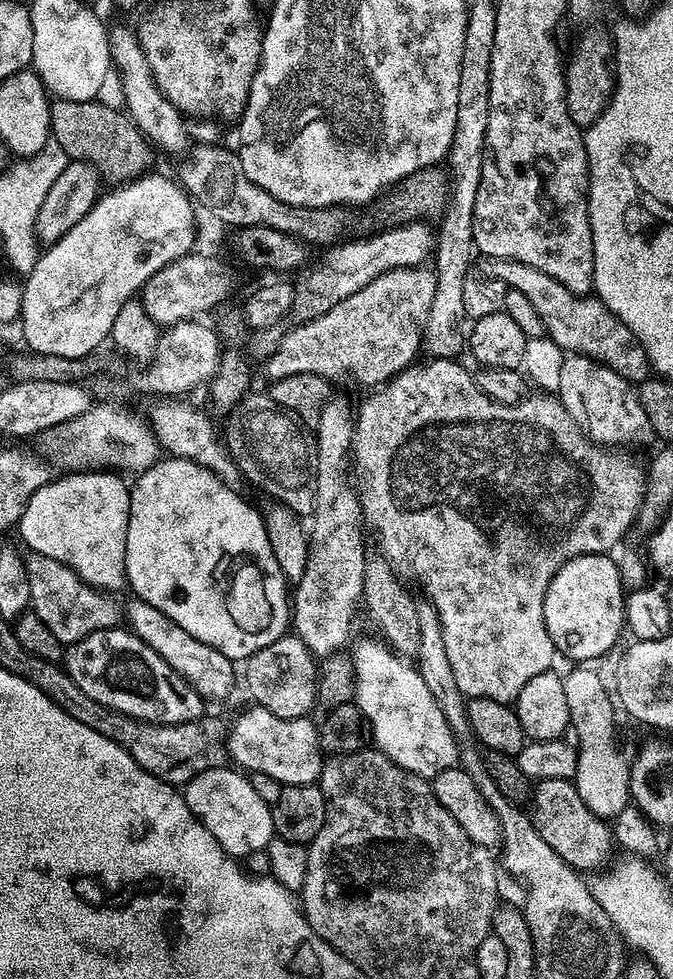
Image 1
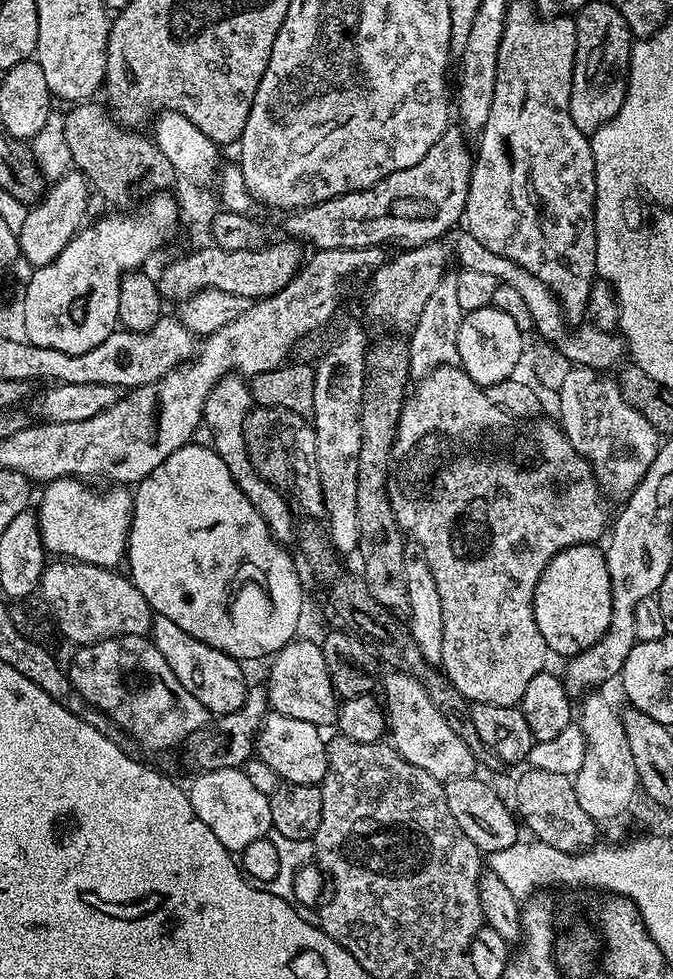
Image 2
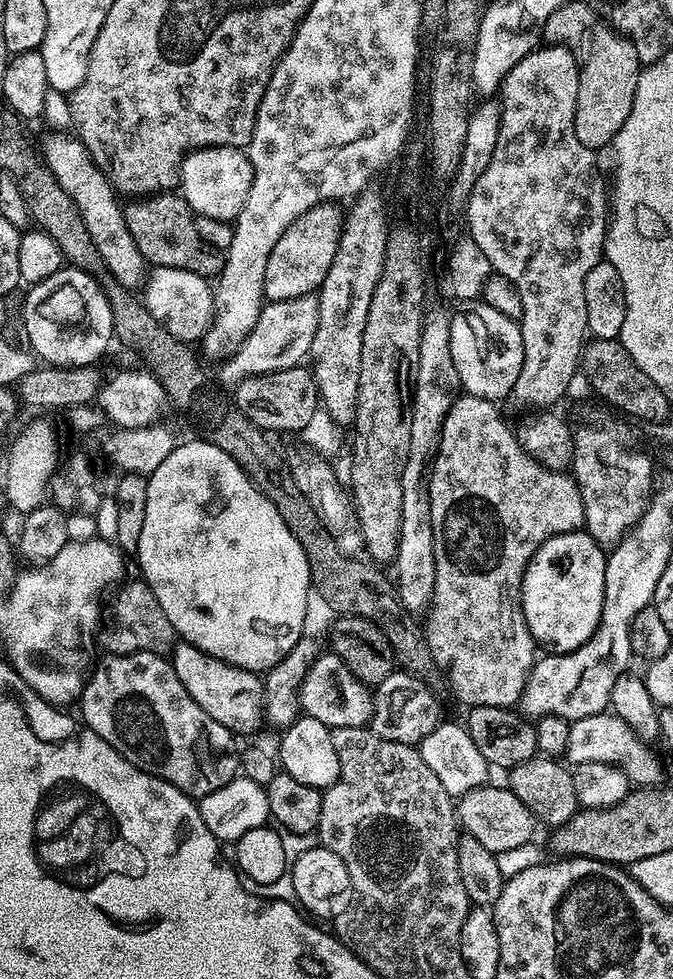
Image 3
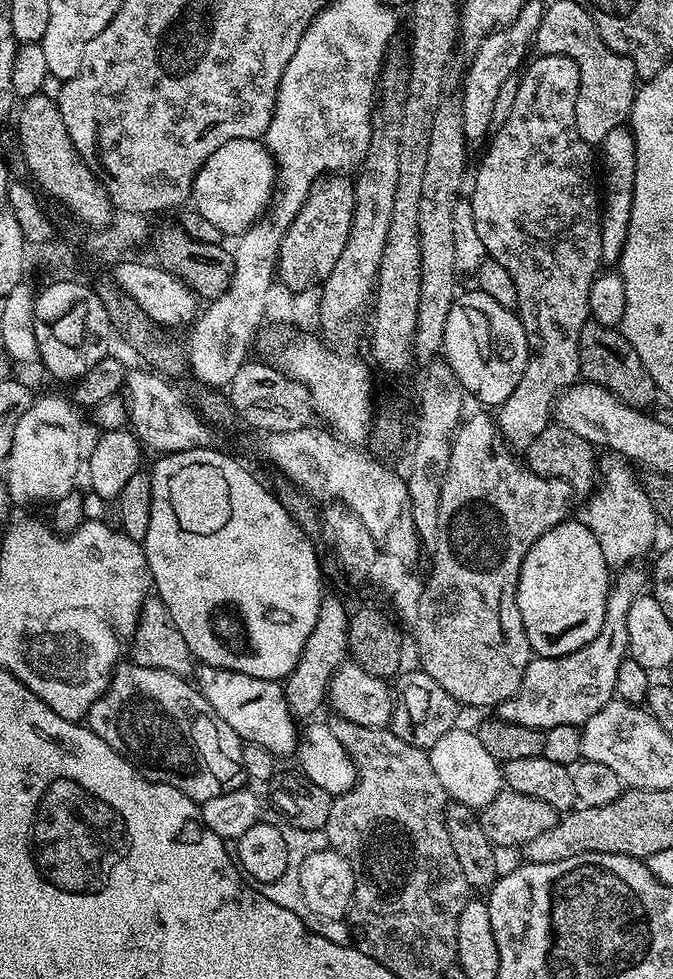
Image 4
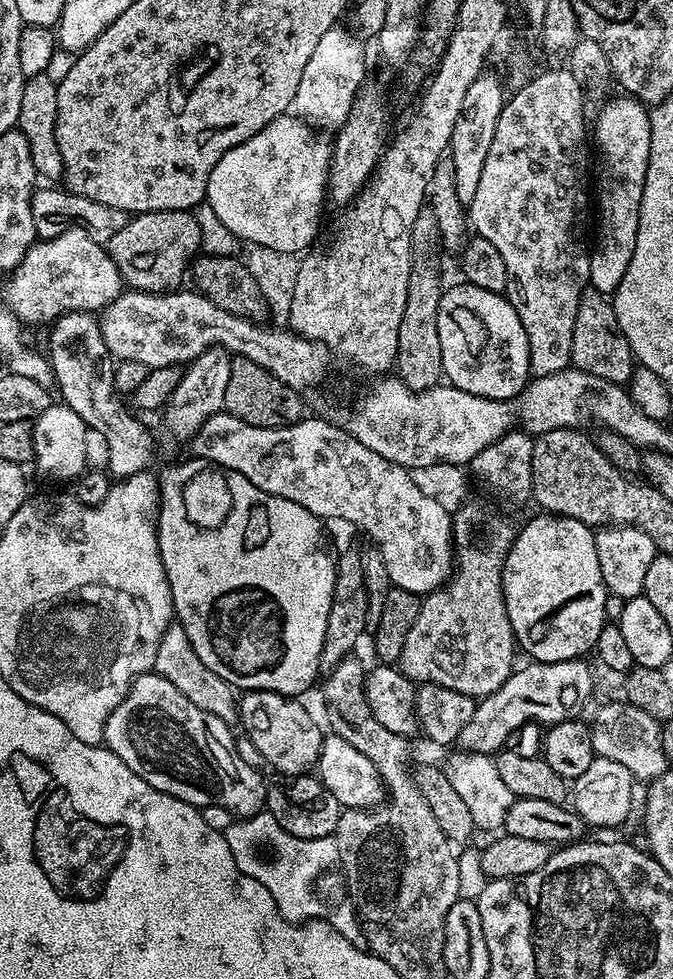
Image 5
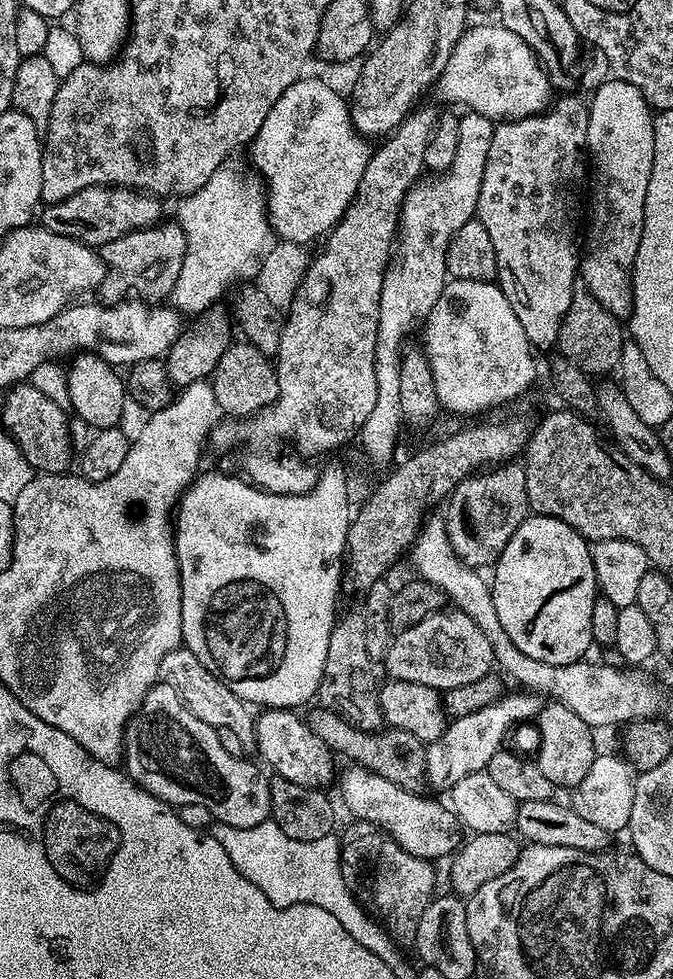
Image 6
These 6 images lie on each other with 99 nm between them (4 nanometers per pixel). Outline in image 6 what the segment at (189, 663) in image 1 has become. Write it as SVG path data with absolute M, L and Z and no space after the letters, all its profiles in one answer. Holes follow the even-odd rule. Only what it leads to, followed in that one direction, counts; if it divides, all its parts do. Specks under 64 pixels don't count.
M264 708L259 715L256 716L256 743L255 751L260 751L260 756L273 768L276 776L286 778L290 782L298 782L298 786L310 786L311 788L323 789L324 784L333 783L334 772L332 776L332 760L334 754L322 742L322 738L318 738L313 734L311 727L307 723L304 724L296 717L295 711L286 708Z

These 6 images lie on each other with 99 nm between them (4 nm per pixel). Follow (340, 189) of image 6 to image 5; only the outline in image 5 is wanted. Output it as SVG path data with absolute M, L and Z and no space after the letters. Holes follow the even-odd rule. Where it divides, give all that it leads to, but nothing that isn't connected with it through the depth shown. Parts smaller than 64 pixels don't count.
M292 114L283 116L275 116L262 130L258 130L258 134L254 134L254 138L250 138L246 142L242 142L238 146L234 146L234 150L230 150L226 154L222 154L222 158L218 162L218 166L214 166L214 170L208 179L208 195L206 197L207 207L214 210L214 214L219 220L228 227L232 233L241 241L249 240L252 244L261 244L261 249L271 250L276 254L300 254L305 251L304 247L311 242L316 236L316 219L320 216L320 207L323 206L324 200L326 204L326 193L328 187L328 173L332 162L333 149L324 140L308 140L308 128L300 120L295 120Z

